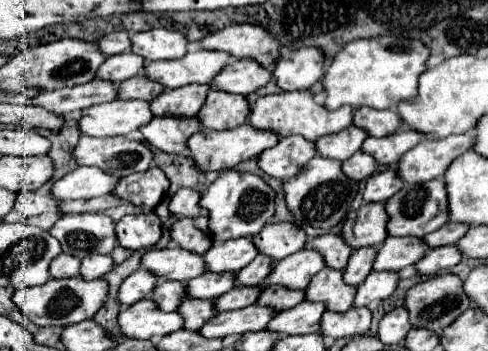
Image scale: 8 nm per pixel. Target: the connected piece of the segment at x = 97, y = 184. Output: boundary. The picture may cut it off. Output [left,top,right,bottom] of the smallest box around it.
[51,167,117,201]

